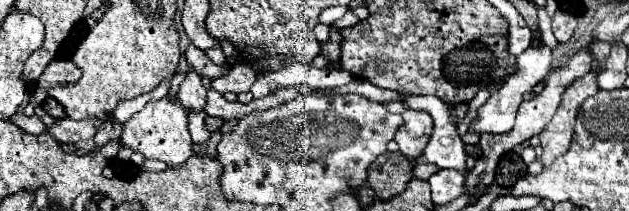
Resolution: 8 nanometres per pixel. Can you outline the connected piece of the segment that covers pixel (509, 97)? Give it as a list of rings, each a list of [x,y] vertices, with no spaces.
[[[546,46],[528,48],[526,52],[522,52],[518,56],[518,72],[514,76],[510,76],[508,82],[504,82],[504,86],[498,92],[494,92],[490,96],[490,100],[478,110],[478,116],[472,122],[470,130],[478,132],[478,134],[482,134],[482,132],[488,132],[488,134],[506,134],[506,132],[510,132],[512,126],[514,126],[516,112],[518,112],[520,102],[522,102],[522,96],[546,78],[546,74],[550,72],[550,62],[552,62],[552,52]]]

